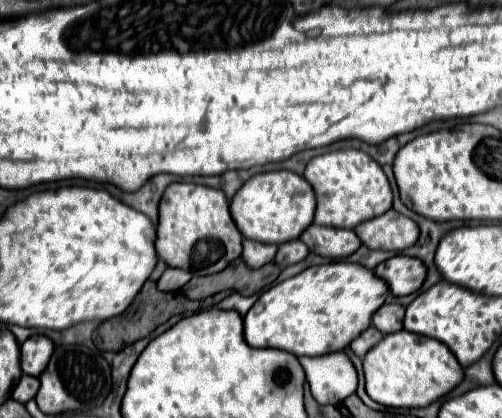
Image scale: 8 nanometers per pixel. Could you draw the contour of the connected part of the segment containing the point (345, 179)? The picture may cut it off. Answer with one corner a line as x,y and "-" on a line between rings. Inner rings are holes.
336,150
312,158
306,164
304,178
316,194
314,222
336,228
356,228
360,222
382,216
392,208
392,190
382,168
360,150

